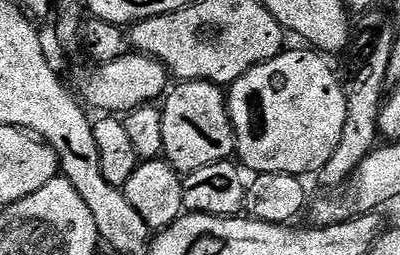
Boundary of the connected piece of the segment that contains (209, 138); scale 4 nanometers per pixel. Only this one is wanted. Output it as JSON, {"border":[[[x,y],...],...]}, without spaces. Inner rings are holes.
{"border":[[[207,80],[176,83],[166,93],[161,111],[163,156],[167,163],[175,167],[176,172],[196,172],[201,170],[201,166],[213,166],[222,160],[232,159],[235,134],[231,131],[231,119],[227,113],[227,92],[220,85],[210,84]]]}

